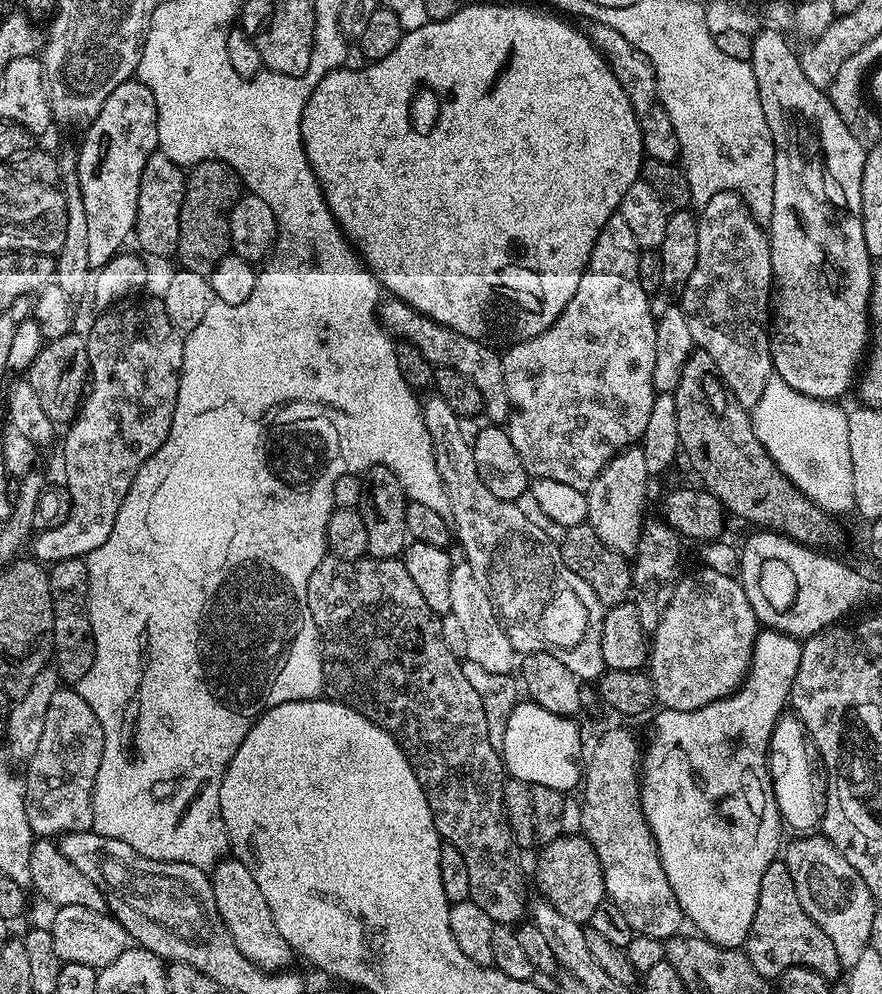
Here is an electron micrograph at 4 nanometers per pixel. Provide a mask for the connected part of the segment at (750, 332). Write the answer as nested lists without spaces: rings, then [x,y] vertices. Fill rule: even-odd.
[[[719,192],[710,198],[698,212],[698,262],[694,266],[694,274],[686,282],[683,292],[678,296],[678,307],[686,316],[686,322],[690,326],[692,343],[697,349],[706,351],[714,360],[719,376],[725,386],[732,392],[742,407],[751,410],[762,396],[762,390],[766,387],[767,380],[774,375],[772,366],[772,345],[770,343],[770,301],[774,296],[772,283],[772,247],[768,245],[769,233],[750,214],[750,210],[744,204],[744,199],[737,192]]]

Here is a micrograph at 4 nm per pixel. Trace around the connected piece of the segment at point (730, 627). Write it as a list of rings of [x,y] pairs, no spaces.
[[[705,566],[699,568],[677,579],[674,594],[670,594],[670,602],[650,636],[650,675],[656,691],[655,703],[669,712],[698,710],[715,700],[725,700],[739,688],[752,664],[758,621],[743,583],[735,575],[718,574]]]

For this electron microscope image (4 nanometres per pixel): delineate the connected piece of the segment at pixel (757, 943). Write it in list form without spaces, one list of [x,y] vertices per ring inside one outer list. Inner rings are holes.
[[[783,859],[770,862],[770,866],[766,866],[766,874],[762,874],[758,910],[750,926],[746,951],[750,962],[754,962],[754,970],[769,978],[779,978],[786,970],[799,964],[805,964],[807,968],[813,968],[829,978],[841,975],[834,942],[830,942],[830,938],[826,938],[826,934],[822,934],[822,930],[812,921],[810,914],[802,910],[802,902],[798,902],[798,890],[794,890],[794,878],[790,878],[790,870],[784,865]]]

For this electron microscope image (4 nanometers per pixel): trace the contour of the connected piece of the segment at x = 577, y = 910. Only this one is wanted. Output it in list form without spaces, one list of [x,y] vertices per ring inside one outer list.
[[[561,834],[556,840],[547,841],[543,845],[540,857],[536,860],[536,884],[540,887],[539,895],[552,903],[558,914],[565,915],[582,926],[591,921],[594,910],[606,899],[604,895],[604,875],[598,862],[598,854],[594,854],[594,846],[583,834]]]

